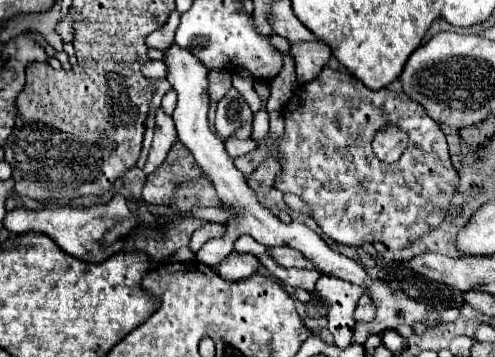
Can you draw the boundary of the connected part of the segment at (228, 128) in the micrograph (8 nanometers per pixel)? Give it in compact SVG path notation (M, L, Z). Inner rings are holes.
M228 94L218 102L216 110L216 132L222 140L226 140L234 130L244 126L246 122L252 122L254 114L250 106L244 100L244 116L242 116L242 100L228 100Z

